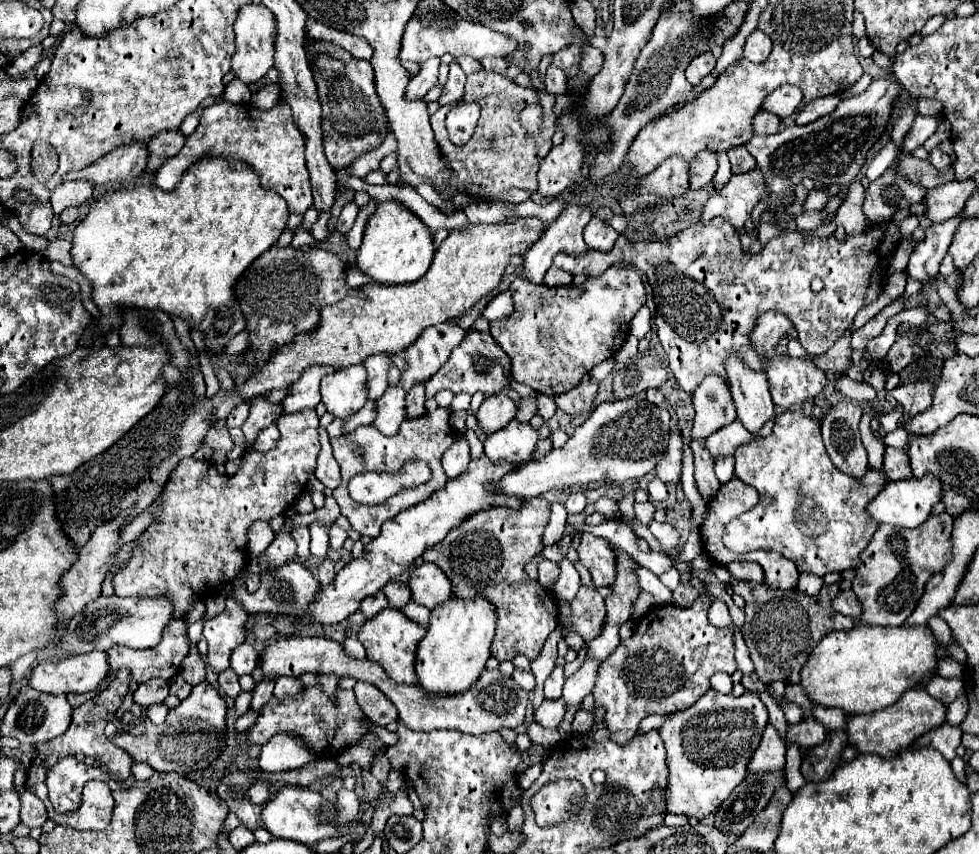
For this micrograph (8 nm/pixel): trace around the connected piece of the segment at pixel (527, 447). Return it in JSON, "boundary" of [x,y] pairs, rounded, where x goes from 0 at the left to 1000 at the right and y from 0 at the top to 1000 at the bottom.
{"boundary":[[[525,489],[525,494],[521,494],[521,499],[515,499],[513,504],[501,508],[494,515],[494,532],[503,539],[519,539],[523,543],[531,543],[537,541],[539,536],[543,536],[541,532],[545,529],[545,522],[552,513],[556,513],[560,508],[560,501],[554,499],[550,504],[545,504],[541,496],[529,494]]]}

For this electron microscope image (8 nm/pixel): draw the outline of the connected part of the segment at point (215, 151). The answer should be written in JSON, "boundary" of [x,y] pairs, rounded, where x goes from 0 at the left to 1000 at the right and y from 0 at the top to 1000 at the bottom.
{"boundary":[[[227,117],[215,126],[208,126],[204,145],[194,159],[190,159],[188,173],[161,197],[159,218],[170,225],[178,222],[188,199],[192,199],[192,194],[196,194],[208,183],[243,185],[255,192],[266,204],[270,220],[284,225],[292,234],[296,248],[311,251],[319,241],[319,222],[311,187],[311,173],[311,159],[302,150],[296,124],[290,117],[286,117],[286,122],[276,129],[261,129],[255,122],[249,124]]]}

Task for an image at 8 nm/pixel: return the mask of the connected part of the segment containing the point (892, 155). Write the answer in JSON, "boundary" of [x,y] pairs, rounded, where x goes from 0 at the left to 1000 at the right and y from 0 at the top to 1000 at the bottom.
{"boundary":[[[907,166],[907,169],[893,183],[893,187],[889,190],[889,194],[887,194],[887,199],[885,199],[885,208],[891,213],[891,211],[895,211],[897,206],[901,206],[901,204],[907,199],[907,194],[915,187],[915,183],[917,183],[917,176],[915,176],[913,166]]]}

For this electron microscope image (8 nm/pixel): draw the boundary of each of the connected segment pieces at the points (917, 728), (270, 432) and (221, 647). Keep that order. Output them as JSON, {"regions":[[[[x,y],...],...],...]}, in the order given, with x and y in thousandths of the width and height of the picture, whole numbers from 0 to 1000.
{"regions":[[[[932,806],[921,813],[921,817],[903,831],[891,834],[891,836],[864,836],[866,843],[866,869],[876,881],[889,881],[901,888],[913,888],[921,876],[927,876],[946,859],[948,855],[960,850],[966,843],[966,827],[958,820],[954,820],[944,806]]],[[[278,496],[278,499],[274,499],[274,501],[270,501],[270,504],[264,506],[261,518],[259,518],[259,527],[274,529],[282,522],[284,513],[286,513],[286,506],[284,506],[282,496]]],[[[233,700],[231,714],[208,731],[208,745],[212,749],[212,780],[227,787],[235,780],[235,766],[241,756],[251,752],[253,717],[249,710]]]]}

